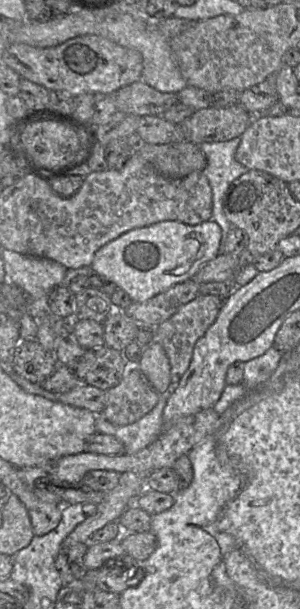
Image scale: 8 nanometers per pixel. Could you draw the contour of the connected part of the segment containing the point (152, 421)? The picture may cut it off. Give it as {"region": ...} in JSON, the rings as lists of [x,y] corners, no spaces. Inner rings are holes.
{"region":[[[169,393],[159,394],[155,407],[138,421],[124,426],[110,423],[101,414],[96,415],[96,433],[112,435],[124,446],[124,453],[134,454],[151,444],[164,430],[163,410]]]}

